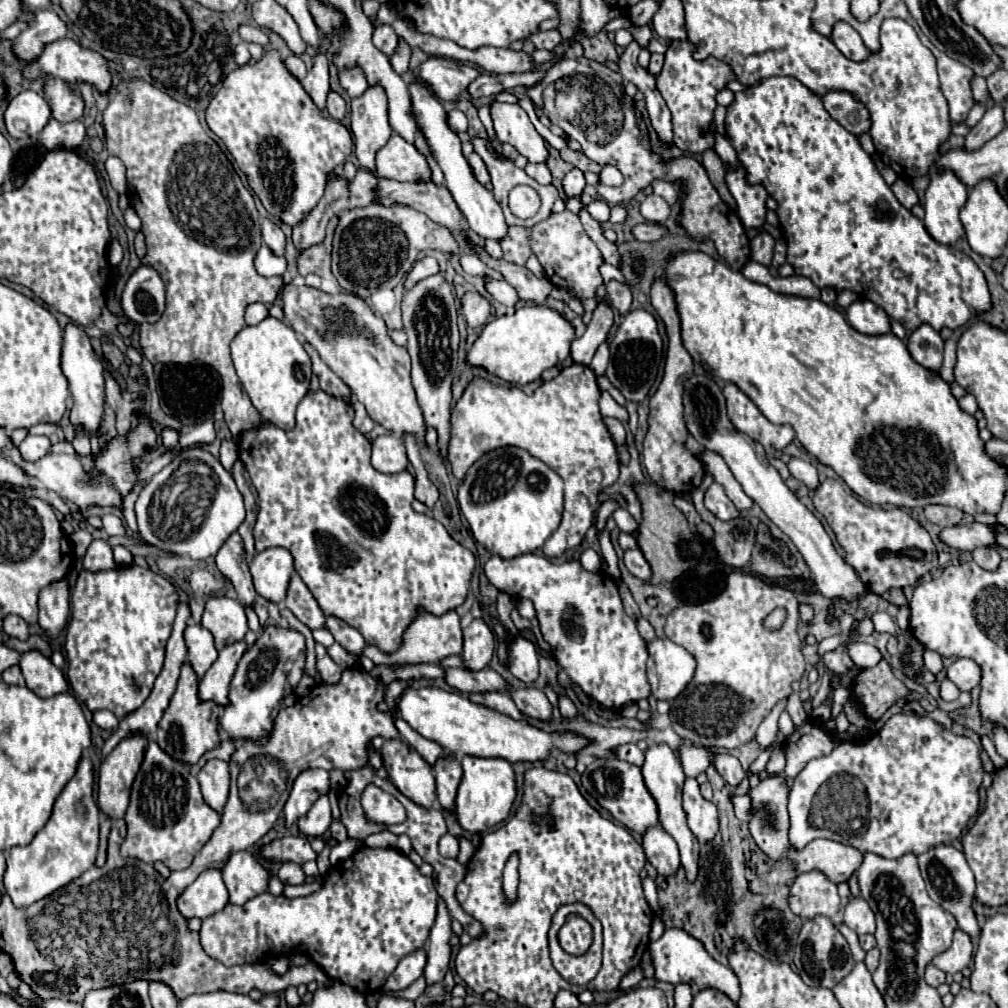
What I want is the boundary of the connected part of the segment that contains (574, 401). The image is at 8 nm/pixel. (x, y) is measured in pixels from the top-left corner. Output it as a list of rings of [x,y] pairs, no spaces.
[[[573,364],[571,368],[563,368],[551,382],[543,382],[531,396],[517,386],[501,386],[485,378],[473,378],[457,400],[455,412],[451,412],[449,464],[455,478],[463,480],[473,462],[503,446],[527,450],[563,478],[563,520],[543,544],[543,552],[549,558],[557,558],[565,550],[581,544],[589,528],[589,512],[595,512],[595,494],[617,482],[619,476],[617,450],[601,418],[599,396],[601,390],[593,370],[583,364]]]

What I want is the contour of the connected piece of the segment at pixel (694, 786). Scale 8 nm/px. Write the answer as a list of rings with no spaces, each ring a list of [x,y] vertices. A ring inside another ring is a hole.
[[[693,778],[685,780],[685,790],[683,790],[683,808],[687,812],[687,822],[691,832],[697,836],[699,844],[707,844],[715,838],[719,830],[719,818],[717,818],[717,808],[713,802],[707,802],[699,794],[699,784]]]

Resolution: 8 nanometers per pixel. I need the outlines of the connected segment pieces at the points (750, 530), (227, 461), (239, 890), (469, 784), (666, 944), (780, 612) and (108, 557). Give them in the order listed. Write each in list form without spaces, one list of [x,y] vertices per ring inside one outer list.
[[[707,474],[701,482],[701,486],[691,494],[691,500],[695,504],[695,510],[701,514],[705,522],[709,522],[715,530],[713,546],[721,558],[721,562],[743,568],[747,566],[751,552],[755,548],[755,526],[747,518],[735,518],[731,522],[723,522],[713,512],[709,512],[703,504],[703,494],[713,484],[713,476]]]
[[[225,440],[223,444],[221,444],[221,464],[223,464],[223,468],[227,470],[227,472],[231,472],[233,470],[233,464],[235,464],[235,460],[237,460],[237,446],[233,444],[233,442],[229,442],[229,440]]]
[[[235,852],[223,868],[231,904],[245,904],[253,896],[265,892],[269,878],[271,868],[253,856],[253,852]]]
[[[463,756],[461,760],[463,768],[463,780],[457,790],[457,820],[459,824],[471,832],[479,834],[485,832],[487,828],[493,828],[495,824],[503,822],[511,806],[517,798],[517,782],[515,782],[515,772],[511,762],[503,758],[477,758],[477,756]]]
[[[667,928],[665,934],[655,944],[651,944],[649,948],[653,954],[657,980],[665,980],[671,984],[685,982],[693,988],[693,992],[699,992],[705,988],[717,988],[717,990],[725,992],[733,1002],[737,1002],[737,996],[739,996],[737,976],[733,976],[733,972],[729,972],[727,966],[723,966],[715,958],[711,958],[709,952],[705,950],[703,942],[693,938],[691,934],[687,934],[683,928]]]
[[[775,608],[765,620],[763,620],[763,626],[767,628],[767,630],[779,630],[781,626],[783,626],[783,622],[785,622],[785,618],[787,618],[787,612],[785,612],[785,608]]]
[[[93,540],[85,558],[83,558],[83,568],[89,572],[101,572],[101,570],[115,570],[117,564],[113,560],[111,546],[103,540]]]

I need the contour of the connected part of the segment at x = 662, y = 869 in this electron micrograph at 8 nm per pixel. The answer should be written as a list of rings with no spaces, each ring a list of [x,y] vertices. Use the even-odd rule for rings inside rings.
[[[661,826],[647,828],[641,844],[643,844],[647,860],[651,862],[651,866],[657,868],[661,876],[669,878],[679,870],[681,862],[679,862],[677,842]]]

